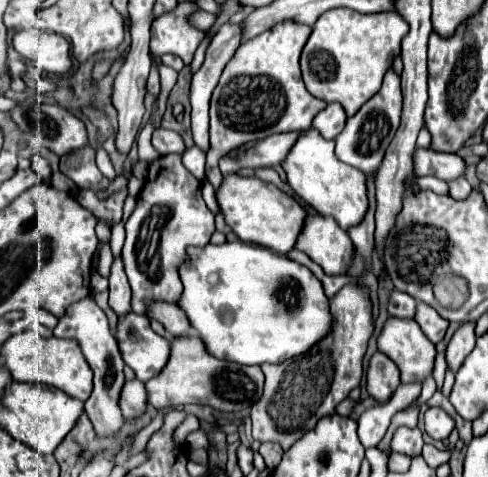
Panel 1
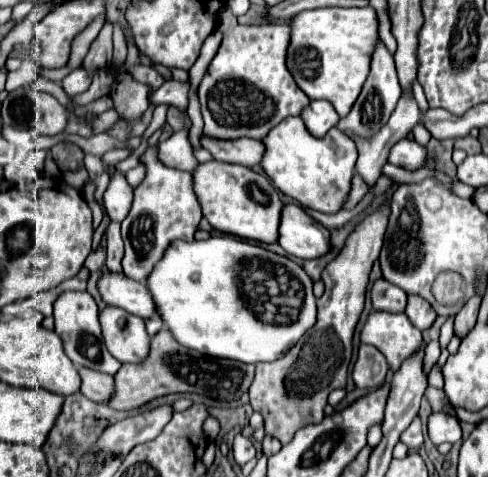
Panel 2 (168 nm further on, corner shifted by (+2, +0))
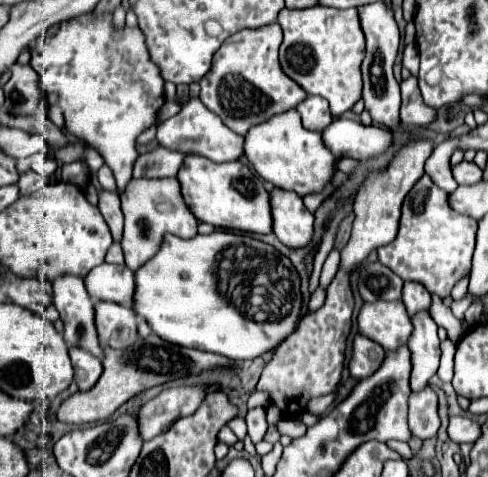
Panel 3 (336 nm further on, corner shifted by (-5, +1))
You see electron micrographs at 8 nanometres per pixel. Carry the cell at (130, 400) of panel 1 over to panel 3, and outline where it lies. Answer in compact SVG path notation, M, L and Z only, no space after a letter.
M75 347L69 349L69 357L71 357L73 369L75 369L75 377L73 379L79 385L79 389L81 391L83 389L91 389L97 383L99 375L103 373L101 361L95 355L87 353L85 349L75 349Z

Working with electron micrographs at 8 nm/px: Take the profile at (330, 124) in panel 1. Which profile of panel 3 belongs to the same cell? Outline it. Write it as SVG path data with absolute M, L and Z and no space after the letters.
M307 97L295 109L303 119L303 127L309 131L323 131L333 121L329 105L323 101L323 97Z

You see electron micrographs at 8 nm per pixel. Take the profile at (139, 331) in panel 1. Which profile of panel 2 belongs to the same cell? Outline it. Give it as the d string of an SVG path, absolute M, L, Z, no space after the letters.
M106 306L100 312L100 324L108 352L122 364L136 364L148 358L152 338L148 336L142 318L132 316L126 310Z

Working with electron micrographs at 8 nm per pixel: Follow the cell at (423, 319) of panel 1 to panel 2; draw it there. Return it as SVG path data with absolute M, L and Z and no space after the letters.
M408 296L408 306L406 306L406 312L404 312L410 322L418 328L418 330L428 330L434 320L436 320L436 312L432 310L432 306L420 298L420 296Z

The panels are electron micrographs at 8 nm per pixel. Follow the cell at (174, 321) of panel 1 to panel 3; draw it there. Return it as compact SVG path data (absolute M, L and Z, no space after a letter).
M103 263L83 279L87 285L87 293L93 299L113 301L119 305L131 305L135 291L135 273L127 269L127 265L111 265Z

